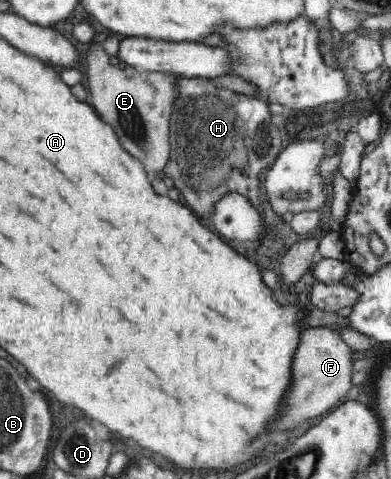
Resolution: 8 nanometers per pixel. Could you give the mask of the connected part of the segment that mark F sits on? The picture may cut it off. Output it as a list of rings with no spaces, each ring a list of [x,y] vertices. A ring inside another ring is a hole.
[[[318,326],[304,330],[295,353],[293,363],[293,384],[289,391],[288,401],[281,411],[280,419],[274,423],[274,429],[294,429],[298,423],[317,415],[326,415],[334,405],[348,395],[354,383],[352,381],[353,361],[352,349],[342,336],[338,328],[332,326]]]

